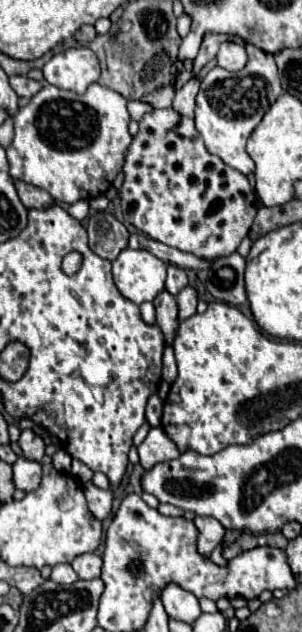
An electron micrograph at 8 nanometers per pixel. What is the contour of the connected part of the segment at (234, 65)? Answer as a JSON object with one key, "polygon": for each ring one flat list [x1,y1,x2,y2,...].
{"polygon":[[223,42,219,52,217,52,217,64,229,72,239,72,247,64,247,52,245,46,233,44,233,42]]}

